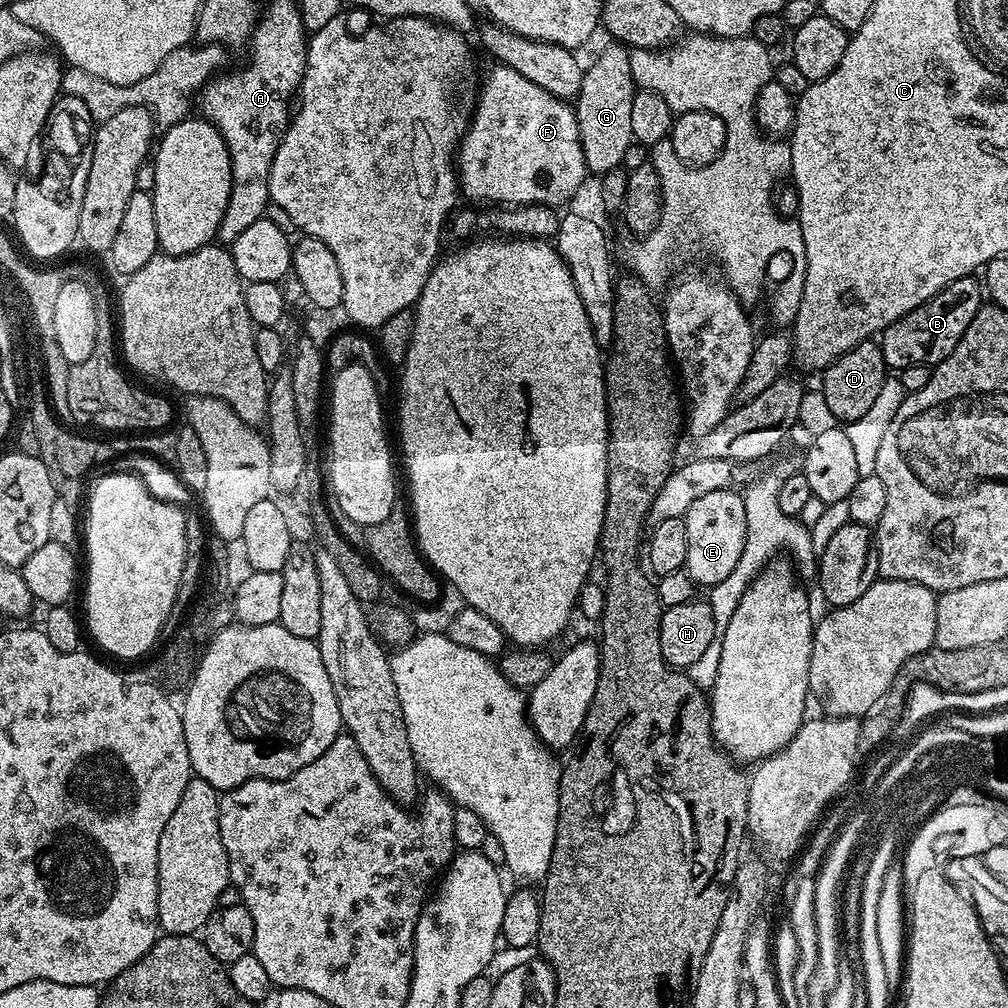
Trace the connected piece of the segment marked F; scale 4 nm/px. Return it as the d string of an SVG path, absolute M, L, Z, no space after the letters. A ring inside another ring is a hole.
M502 63L495 65L496 69L488 76L488 85L483 85L482 95L478 100L478 107L473 115L472 123L464 134L458 149L458 188L472 200L485 200L488 206L519 206L521 204L544 204L548 208L556 208L564 204L584 184L584 176L589 175L587 164L583 160L582 142L579 141L578 122L576 121L576 109L567 100L559 100L554 94L542 90L542 86L534 86L530 78L522 78L518 70Z

